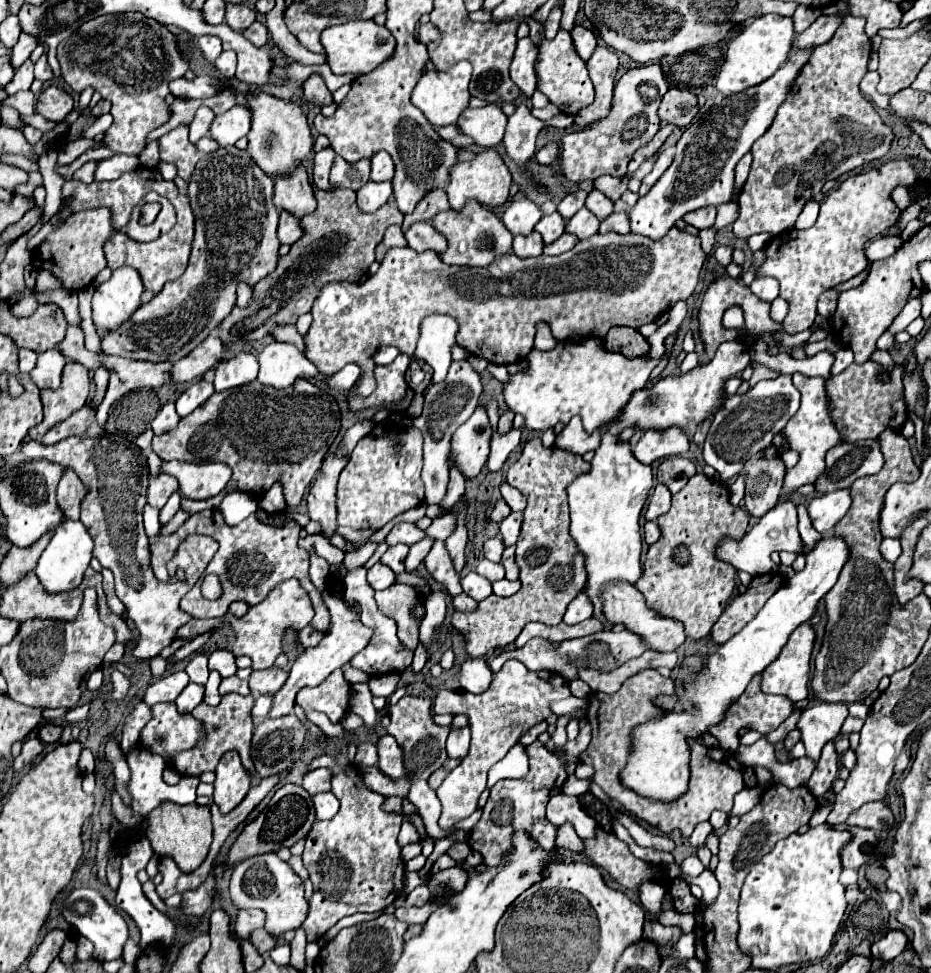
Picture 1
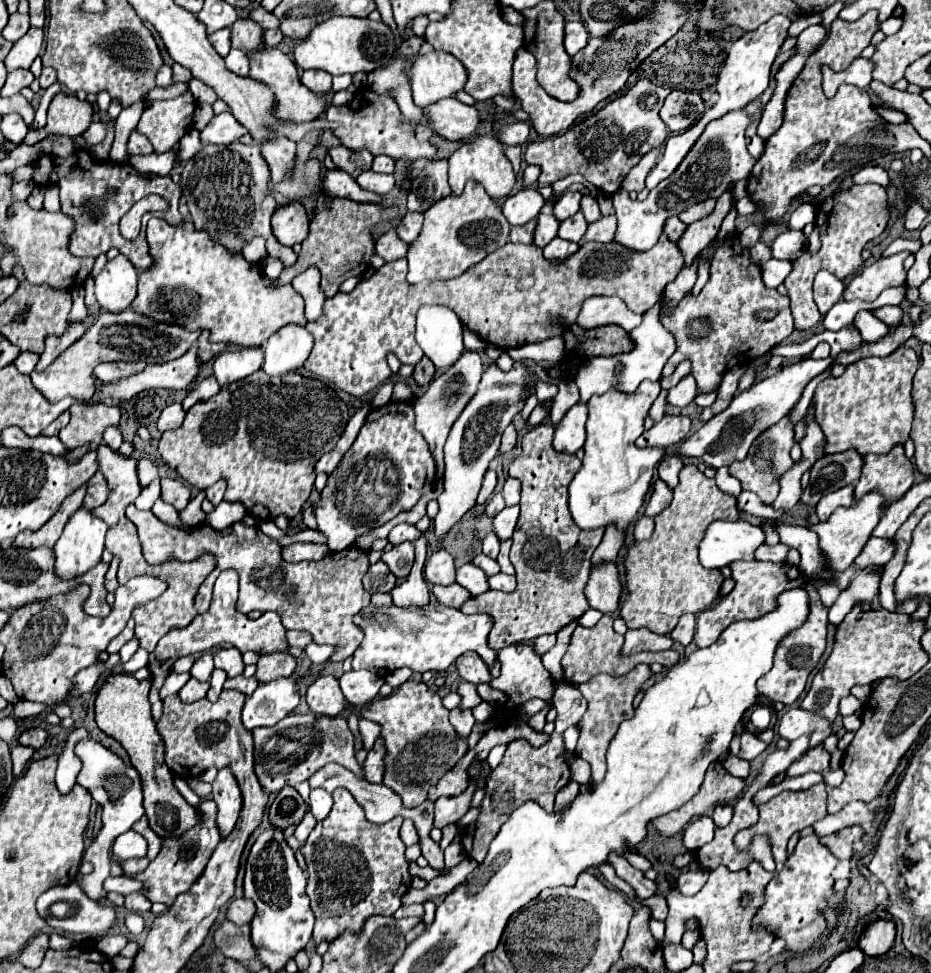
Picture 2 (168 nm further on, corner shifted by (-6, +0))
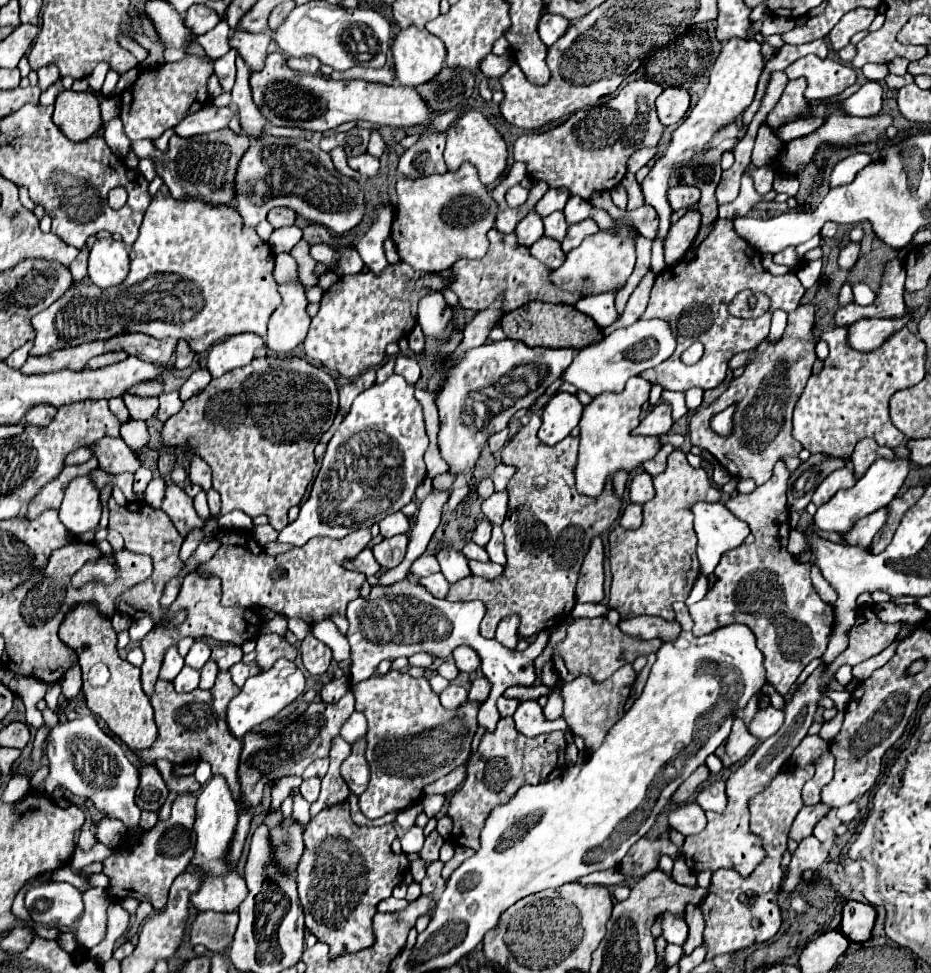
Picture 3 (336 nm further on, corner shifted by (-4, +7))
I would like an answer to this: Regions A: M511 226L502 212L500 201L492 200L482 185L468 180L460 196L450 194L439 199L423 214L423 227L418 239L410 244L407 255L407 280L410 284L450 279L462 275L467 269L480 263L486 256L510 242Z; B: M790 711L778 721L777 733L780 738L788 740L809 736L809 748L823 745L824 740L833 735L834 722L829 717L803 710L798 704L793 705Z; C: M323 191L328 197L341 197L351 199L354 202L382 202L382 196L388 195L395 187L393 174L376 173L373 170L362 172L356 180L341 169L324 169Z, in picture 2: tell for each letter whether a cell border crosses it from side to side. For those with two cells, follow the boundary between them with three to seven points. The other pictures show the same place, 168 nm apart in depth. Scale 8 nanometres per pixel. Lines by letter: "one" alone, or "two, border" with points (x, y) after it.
A: one
B: one
C: two, border (356, 180), (363, 190), (371, 191), (381, 196)

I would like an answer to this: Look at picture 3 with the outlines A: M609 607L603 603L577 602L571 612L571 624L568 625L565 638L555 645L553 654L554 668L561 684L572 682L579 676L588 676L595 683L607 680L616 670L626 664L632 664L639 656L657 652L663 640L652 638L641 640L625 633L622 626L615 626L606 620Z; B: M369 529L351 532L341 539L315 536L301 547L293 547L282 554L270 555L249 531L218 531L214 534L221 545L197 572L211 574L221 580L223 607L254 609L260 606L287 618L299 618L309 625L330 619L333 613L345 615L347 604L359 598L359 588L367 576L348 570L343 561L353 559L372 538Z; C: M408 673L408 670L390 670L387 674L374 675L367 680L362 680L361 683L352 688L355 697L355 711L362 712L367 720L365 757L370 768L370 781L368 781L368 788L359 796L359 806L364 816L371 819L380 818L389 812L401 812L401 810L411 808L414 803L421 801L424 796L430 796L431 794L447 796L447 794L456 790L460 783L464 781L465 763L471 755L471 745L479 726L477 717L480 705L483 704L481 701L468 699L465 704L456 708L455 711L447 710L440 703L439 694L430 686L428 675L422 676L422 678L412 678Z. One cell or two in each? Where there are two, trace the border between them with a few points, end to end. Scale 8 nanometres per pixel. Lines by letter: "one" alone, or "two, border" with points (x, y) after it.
A: two, border (604, 617), (599, 615), (597, 617), (582, 617), (572, 620)
B: one
C: two, border (464, 765), (458, 765), (436, 779), (424, 790), (424, 795)

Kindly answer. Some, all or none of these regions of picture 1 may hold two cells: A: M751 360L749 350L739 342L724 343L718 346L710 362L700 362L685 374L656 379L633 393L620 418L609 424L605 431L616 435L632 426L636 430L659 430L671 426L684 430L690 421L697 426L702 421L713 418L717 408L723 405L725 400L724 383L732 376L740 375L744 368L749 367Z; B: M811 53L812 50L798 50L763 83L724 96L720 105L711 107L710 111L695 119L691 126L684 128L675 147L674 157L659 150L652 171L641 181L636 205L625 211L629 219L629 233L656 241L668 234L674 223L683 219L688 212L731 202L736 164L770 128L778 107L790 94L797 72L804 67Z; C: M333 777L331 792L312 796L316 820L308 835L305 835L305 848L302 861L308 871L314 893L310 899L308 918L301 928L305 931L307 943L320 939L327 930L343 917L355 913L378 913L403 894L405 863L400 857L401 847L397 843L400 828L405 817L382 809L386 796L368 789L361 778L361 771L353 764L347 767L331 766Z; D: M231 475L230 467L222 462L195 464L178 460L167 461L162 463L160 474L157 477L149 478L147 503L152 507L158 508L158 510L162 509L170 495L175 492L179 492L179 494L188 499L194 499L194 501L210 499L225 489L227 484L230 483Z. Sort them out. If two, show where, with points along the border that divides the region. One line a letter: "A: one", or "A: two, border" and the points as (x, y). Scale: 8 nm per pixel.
A: one
B: two, border (673, 157), (672, 161), (649, 189), (639, 196)
C: two, border (331, 791), (338, 800), (338, 808), (330, 818), (317, 820)
D: two, border (160, 474), (169, 474), (174, 477), (178, 482), (179, 491)

